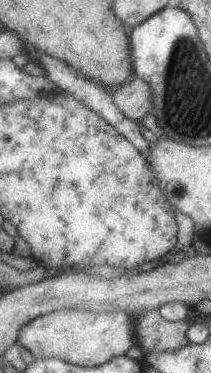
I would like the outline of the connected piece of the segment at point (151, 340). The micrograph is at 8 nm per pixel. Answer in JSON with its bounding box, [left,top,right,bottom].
[135,310,189,354]

